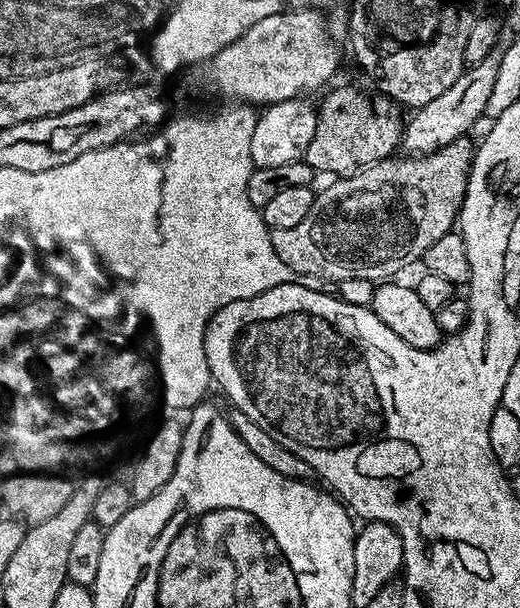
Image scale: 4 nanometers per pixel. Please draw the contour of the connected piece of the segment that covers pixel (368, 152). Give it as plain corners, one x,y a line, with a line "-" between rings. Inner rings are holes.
341,86
339,88
333,89
323,100
322,102
318,103
317,106
317,122
316,122
316,130
315,134
312,137
311,144
308,145
308,148
305,150
305,157
304,161
308,163
310,167
316,172
321,174
321,172
327,172
329,176
334,177
349,177
353,174
356,174
358,170
364,169
366,166
371,166
377,162
385,161
386,158
392,157
394,155
394,150
396,147
397,149
400,147
400,144
403,140
403,133
404,133
404,125
403,125
403,118
401,120
397,111
393,110
394,105
385,98
379,98
379,101
376,103
373,102
372,98
367,96
365,93
361,92
355,86

